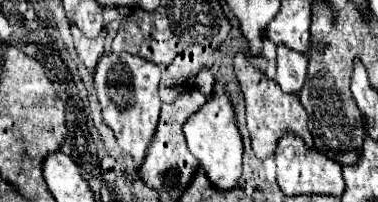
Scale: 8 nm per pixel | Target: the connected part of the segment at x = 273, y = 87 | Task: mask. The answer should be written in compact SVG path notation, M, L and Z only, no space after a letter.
M237 53L235 55L235 73L237 79L241 83L241 91L245 97L245 107L247 107L247 129L251 135L251 147L257 159L265 159L265 157L273 157L277 141L287 133L295 133L297 137L301 137L305 141L307 147L313 147L313 137L307 129L307 113L303 109L303 105L299 103L297 95L289 95L283 93L281 87L275 81L269 81L265 77L265 73L261 73L259 69L255 69L249 61L247 55Z

